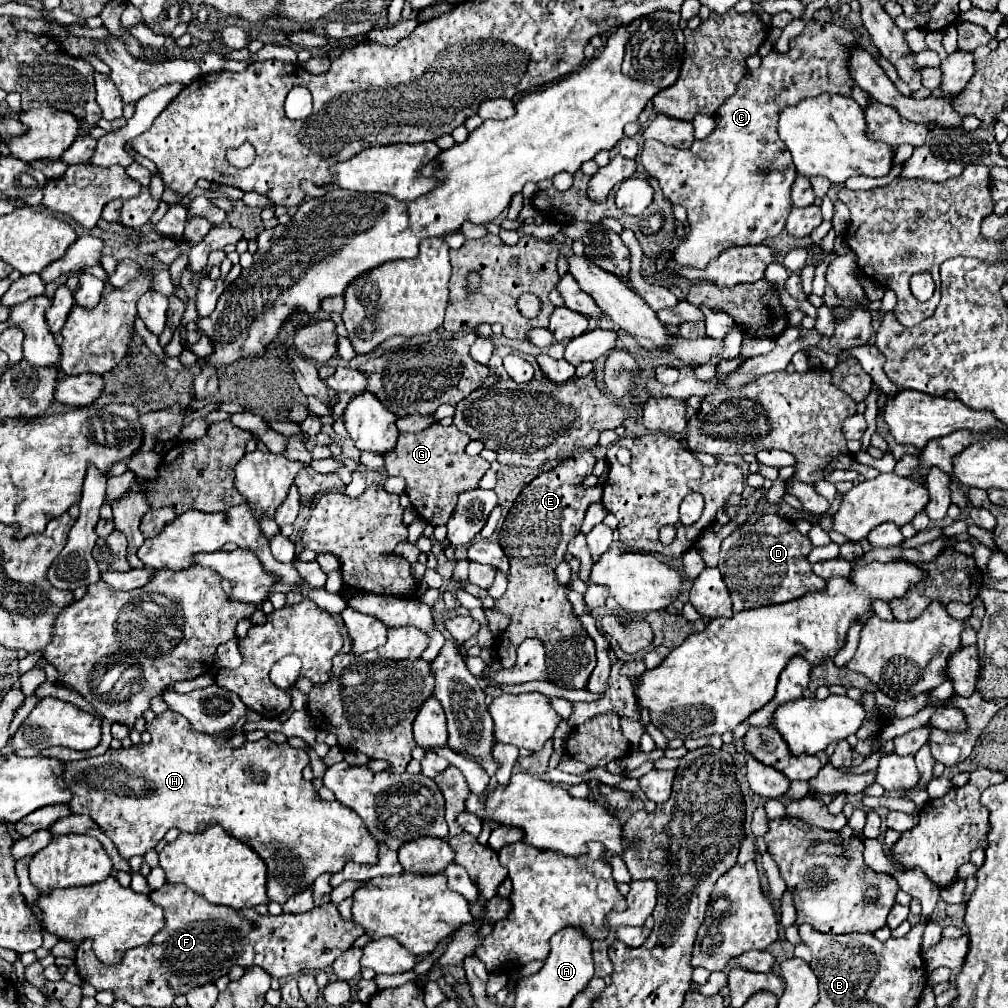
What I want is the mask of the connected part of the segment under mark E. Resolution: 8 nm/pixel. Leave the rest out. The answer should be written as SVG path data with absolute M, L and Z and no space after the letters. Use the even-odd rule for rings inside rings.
M577 450L577 452L573 452L571 458L563 460L557 468L533 478L519 492L515 504L511 506L509 514L505 516L503 528L499 530L499 544L505 552L505 556L509 558L511 568L509 568L509 588L501 598L495 600L493 610L509 616L511 622L497 642L497 658L499 658L503 668L513 668L517 646L525 638L539 638L539 640L543 640L543 644L547 648L547 672L551 672L551 676L555 676L553 684L563 686L563 688L571 688L571 690L585 688L589 684L591 672L595 670L595 644L589 638L589 634L583 630L579 618L575 616L573 606L567 600L567 588L555 580L555 568L559 562L563 562L563 556L567 554L567 544L581 530L587 506L591 502L599 502L602 499L602 485L596 485L595 488L589 488L589 490L581 488L583 478L591 474L593 466L595 466L593 452L591 450Z

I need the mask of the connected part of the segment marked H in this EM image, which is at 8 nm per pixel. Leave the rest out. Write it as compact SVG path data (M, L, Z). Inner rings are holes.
M171 710L149 722L147 730L153 736L149 744L131 746L127 750L107 750L95 758L67 762L67 772L63 774L67 788L71 788L71 812L91 816L113 840L125 860L145 856L145 852L153 850L171 828L197 832L221 824L227 834L249 844L265 860L269 870L267 896L279 904L285 904L289 896L303 892L319 874L339 872L345 862L377 862L377 842L363 826L363 820L337 800L323 802L313 788L313 782L303 780L301 770L309 764L309 754L305 750L291 748L287 742L275 744L269 738L231 748L225 734L209 736L195 732L187 718Z

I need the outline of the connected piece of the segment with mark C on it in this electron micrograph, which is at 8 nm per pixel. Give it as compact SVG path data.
M809 22L805 30L789 42L787 54L769 52L757 70L747 72L747 76L737 84L735 96L731 96L715 112L715 130L705 140L693 140L691 148L671 148L669 144L659 144L657 140L647 140L641 152L641 164L649 176L659 180L663 196L681 204L687 210L689 232L679 240L673 262L679 268L707 268L707 264L725 252L727 248L741 244L761 244L785 228L787 216L791 212L791 184L797 176L791 154L777 134L777 118L785 106L797 104L807 96L817 96L823 92L851 96L851 86L855 84L849 76L845 58L847 44L857 42L857 32L849 32L843 26Z

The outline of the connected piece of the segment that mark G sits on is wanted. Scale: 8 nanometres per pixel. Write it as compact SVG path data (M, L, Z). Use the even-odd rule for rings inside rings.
M439 422L431 424L423 432L401 432L397 438L397 446L391 452L385 452L385 470L389 476L403 476L407 482L407 496L417 510L417 514L433 526L447 524L455 500L461 492L477 488L483 474L489 470L489 462L483 458L467 456L465 446L471 438L459 432L453 424L443 426Z

